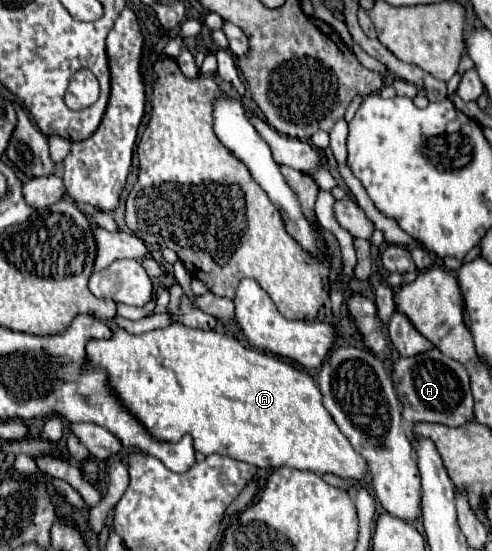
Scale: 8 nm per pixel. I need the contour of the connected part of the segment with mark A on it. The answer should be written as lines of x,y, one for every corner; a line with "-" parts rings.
178,322
138,336
128,334
122,328
114,328
112,332
110,340
88,342
88,366
100,366
110,374
110,386
122,404
156,440
178,442
184,434
190,434
194,450
204,456
224,454
258,468
288,466
352,480
362,480
368,474
368,462
352,448
330,412
324,408
318,384
310,374
298,370
296,366
282,362
272,354
246,348
224,332
188,328

